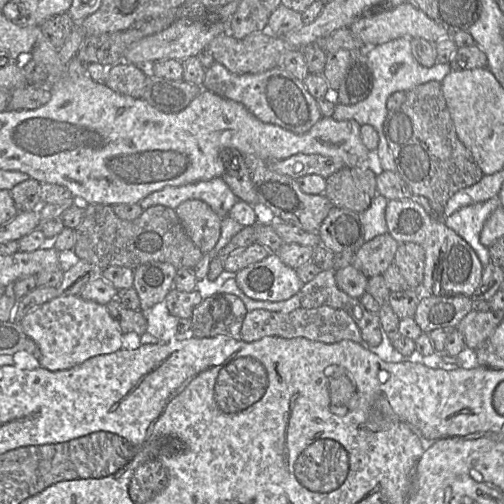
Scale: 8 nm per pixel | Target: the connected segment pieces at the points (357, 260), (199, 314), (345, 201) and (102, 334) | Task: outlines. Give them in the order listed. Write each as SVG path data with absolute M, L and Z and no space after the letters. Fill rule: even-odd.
M388 232L365 242L355 251L352 265L368 278L382 275L393 264L399 246Z
M219 292L204 298L190 317L194 337L225 334L239 339L248 310L234 294Z
M344 167L326 178L324 194L333 206L362 213L378 194L376 178L366 167Z
M79 295L60 296L29 311L19 322L25 334L39 347L40 367L60 371L77 366L89 358L110 354L122 348L123 332L105 305L82 299Z

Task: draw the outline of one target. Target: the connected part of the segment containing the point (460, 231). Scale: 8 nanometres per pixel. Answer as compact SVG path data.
M498 197L460 208L444 221L445 225L455 231L476 252L482 265L491 263L488 247L480 242L480 232L489 215L501 206Z

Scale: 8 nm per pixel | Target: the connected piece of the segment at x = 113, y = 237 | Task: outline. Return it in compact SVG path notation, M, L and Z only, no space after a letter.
M84 204L85 215L75 229L75 255L99 270L110 266L128 267L134 270L149 262L168 262L176 268L194 268L204 253L187 234L176 210L163 205L145 209L132 221L120 219L112 206Z

